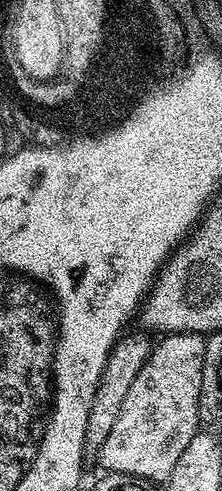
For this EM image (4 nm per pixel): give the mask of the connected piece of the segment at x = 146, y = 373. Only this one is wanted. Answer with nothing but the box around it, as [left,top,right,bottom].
[106,334,206,438]

